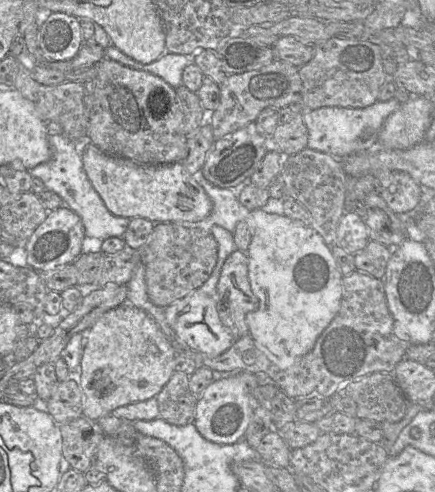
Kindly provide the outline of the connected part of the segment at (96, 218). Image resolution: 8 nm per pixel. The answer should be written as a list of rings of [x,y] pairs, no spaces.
[[[63,135],[49,136],[48,142],[52,156],[48,161],[29,170],[33,178],[41,179],[47,190],[58,194],[65,205],[80,216],[86,236],[102,240],[114,236],[123,237],[130,219],[112,214],[91,184],[82,160],[82,154],[87,146],[86,142],[74,142]]]

